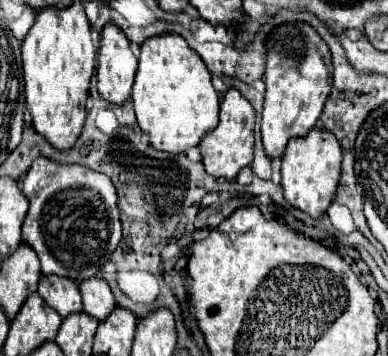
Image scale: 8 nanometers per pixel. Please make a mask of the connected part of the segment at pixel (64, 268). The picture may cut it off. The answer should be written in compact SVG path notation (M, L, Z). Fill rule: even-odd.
M39 156L23 176L21 190L29 200L21 236L37 252L41 274L65 276L75 282L97 276L121 242L117 192L111 180L87 166L57 164ZM67 190L89 190L95 194L59 194Z

